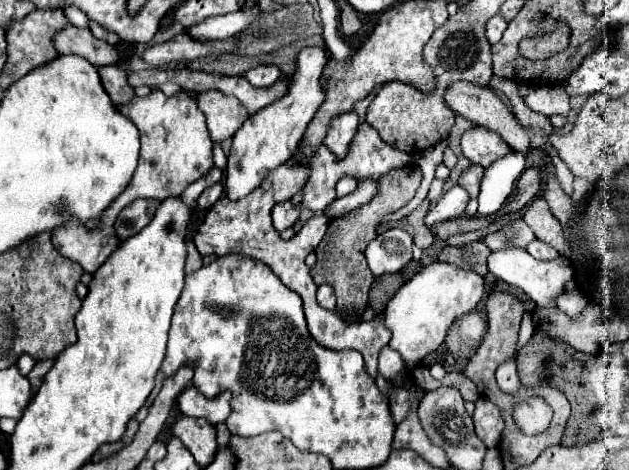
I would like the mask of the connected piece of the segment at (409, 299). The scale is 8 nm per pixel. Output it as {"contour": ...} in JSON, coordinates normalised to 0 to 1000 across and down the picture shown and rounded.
{"contour":[[[687,560],[639,606],[607,662],[614,696],[623,704],[620,738],[630,743],[649,777],[665,777],[677,755],[693,747],[719,687],[757,657],[769,623],[769,594],[760,581],[738,577],[712,560]]]}

